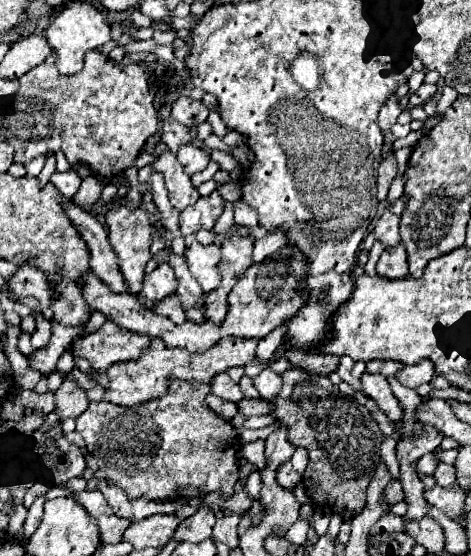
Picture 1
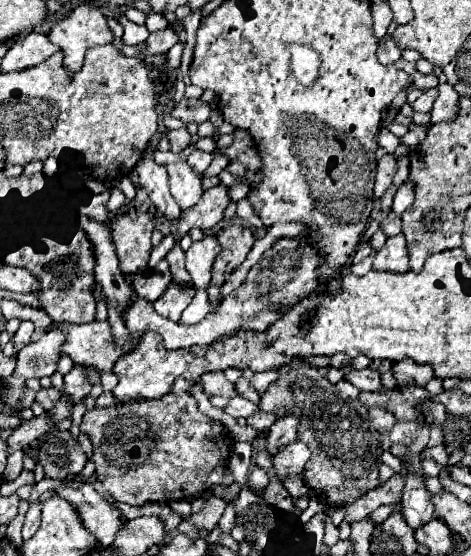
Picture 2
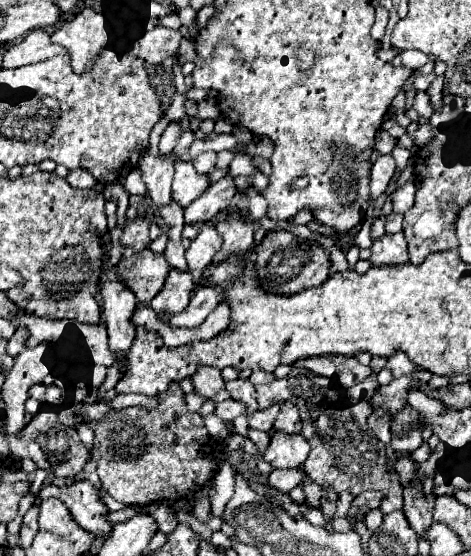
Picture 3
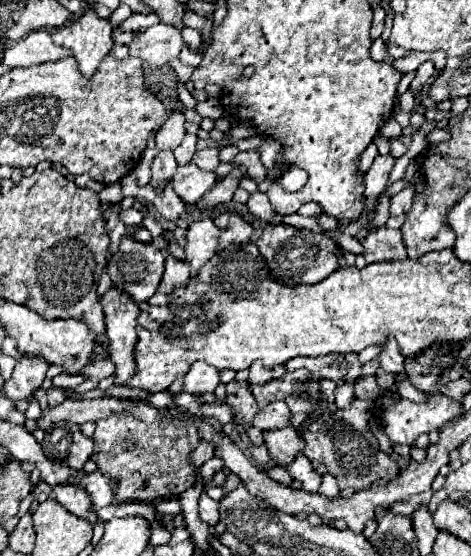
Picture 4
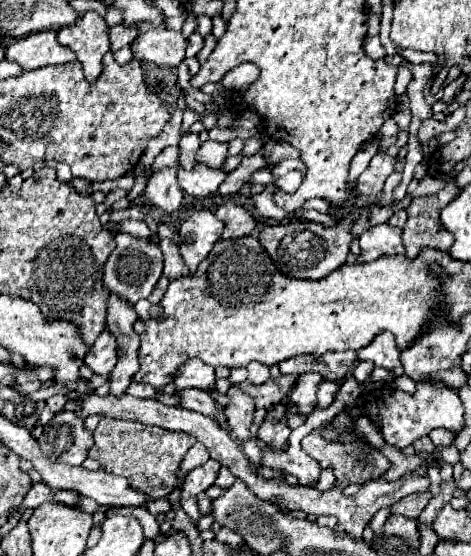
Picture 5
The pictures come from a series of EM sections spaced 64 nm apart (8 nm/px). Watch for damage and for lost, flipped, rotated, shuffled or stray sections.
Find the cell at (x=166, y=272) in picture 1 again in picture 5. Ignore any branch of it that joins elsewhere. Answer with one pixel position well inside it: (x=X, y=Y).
(x=134, y=267)

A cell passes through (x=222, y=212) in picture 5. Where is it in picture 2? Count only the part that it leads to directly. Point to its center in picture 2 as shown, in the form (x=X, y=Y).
(x=236, y=240)

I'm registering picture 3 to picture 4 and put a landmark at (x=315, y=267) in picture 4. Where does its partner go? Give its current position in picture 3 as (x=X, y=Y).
(x=315, y=267)

